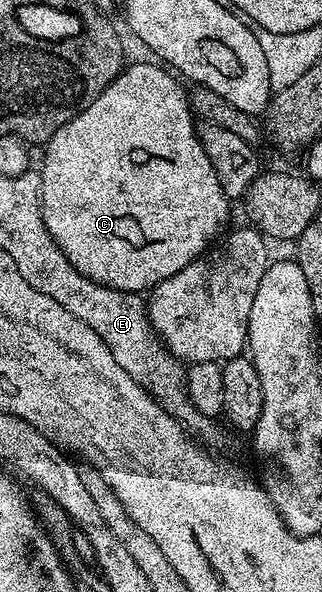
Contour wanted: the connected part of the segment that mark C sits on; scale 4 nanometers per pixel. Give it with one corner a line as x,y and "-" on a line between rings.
126,64
121,74
83,112
75,114
70,121
63,123
63,127
59,127
59,131
55,131
55,135
51,135
43,149
45,162
39,166
43,223
51,239
55,239
55,243
63,251
63,255
67,255
70,263
83,275
87,275
87,279
108,289
142,295
148,294
159,283
163,283
163,279
171,279
171,275
183,271
183,267
196,261
226,232
225,224
229,221
231,205
231,198
225,194
219,183
219,175
215,175
215,167
211,167
211,159
207,159
207,151
203,151
199,125
192,107
189,106
186,86
168,68
157,65

